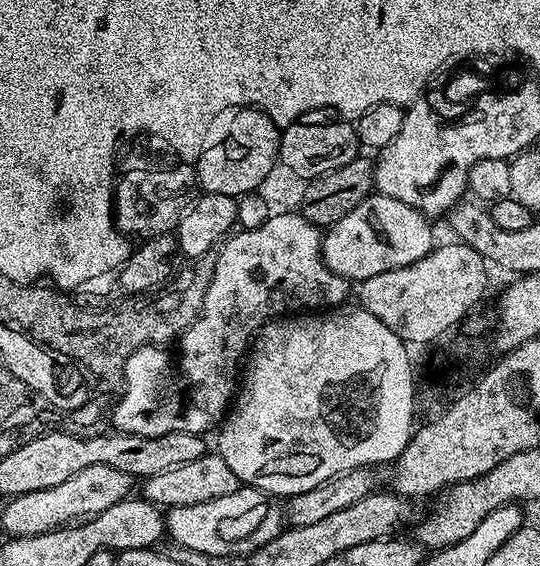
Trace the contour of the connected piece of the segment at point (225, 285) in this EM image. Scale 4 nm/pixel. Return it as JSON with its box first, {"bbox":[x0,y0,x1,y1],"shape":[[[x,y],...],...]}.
{"bbox":[112,211,352,436],"shape":[[[297,211],[280,213],[278,215],[271,214],[259,228],[247,228],[245,230],[235,231],[233,235],[217,249],[218,261],[214,267],[214,273],[212,274],[212,282],[208,286],[208,294],[204,298],[202,313],[182,331],[182,335],[179,336],[176,341],[176,347],[179,348],[178,372],[174,372],[174,364],[170,361],[169,354],[161,347],[149,344],[132,353],[126,363],[126,369],[122,372],[120,395],[115,399],[112,405],[112,413],[114,412],[113,427],[117,429],[117,431],[136,434],[137,436],[159,436],[160,434],[172,434],[173,432],[197,432],[199,434],[206,434],[206,431],[208,431],[210,427],[213,429],[215,425],[223,419],[227,409],[231,407],[232,397],[235,395],[236,385],[240,380],[240,365],[243,363],[244,357],[251,347],[252,337],[261,329],[263,324],[267,323],[275,314],[285,313],[282,312],[285,308],[294,308],[290,310],[329,310],[347,303],[346,295],[348,295],[349,292],[351,295],[352,292],[351,281],[346,280],[340,274],[336,274],[332,270],[328,270],[328,266],[322,257],[322,238],[323,233],[318,227],[312,222],[305,220]]]}

